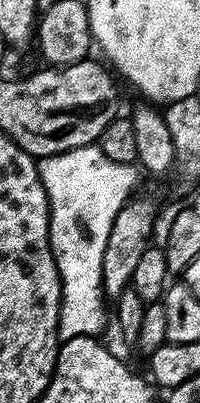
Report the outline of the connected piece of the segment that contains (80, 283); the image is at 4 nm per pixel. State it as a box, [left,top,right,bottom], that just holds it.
[39,144,138,342]

